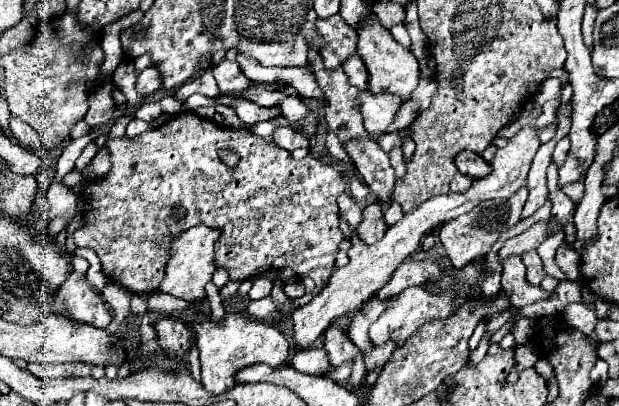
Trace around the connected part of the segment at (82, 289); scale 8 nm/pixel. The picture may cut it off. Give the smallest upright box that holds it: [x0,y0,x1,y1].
[53,256,113,328]

